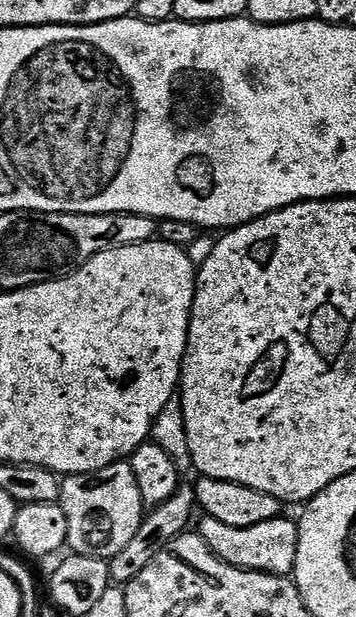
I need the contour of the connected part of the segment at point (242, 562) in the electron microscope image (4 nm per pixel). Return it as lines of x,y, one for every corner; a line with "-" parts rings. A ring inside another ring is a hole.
208,516
202,517
199,533
201,539
227,564
244,570
258,570
264,574
292,575
293,565
297,559
297,522
282,516
255,524
251,528
231,528

